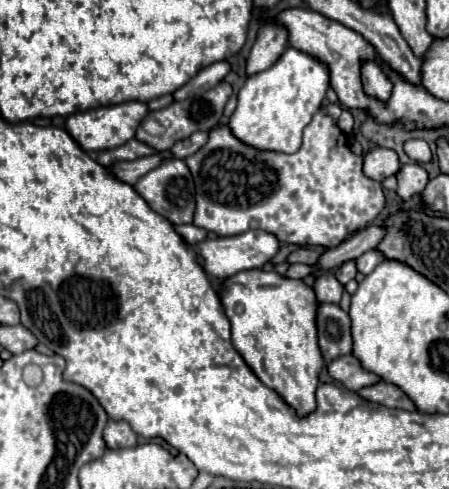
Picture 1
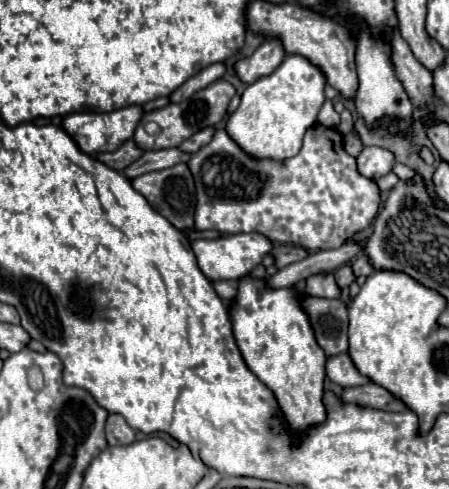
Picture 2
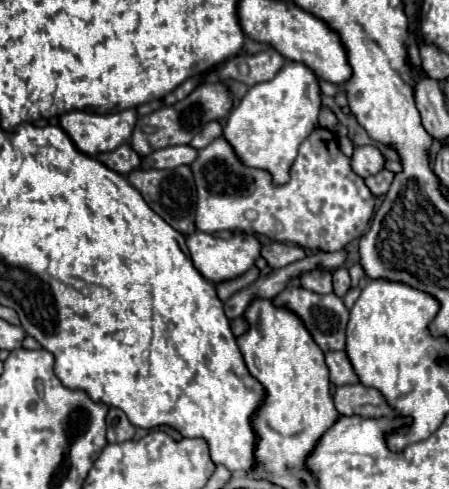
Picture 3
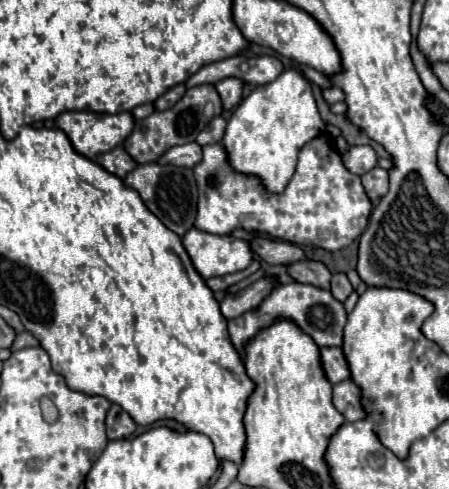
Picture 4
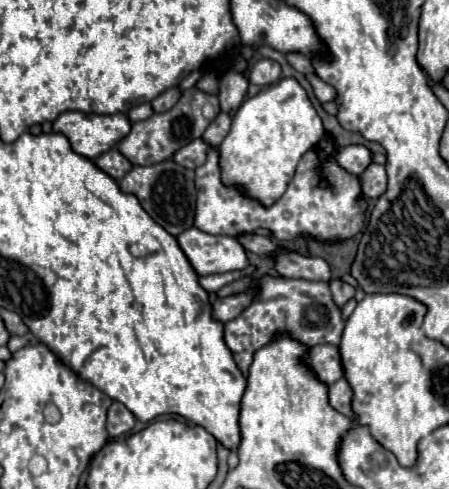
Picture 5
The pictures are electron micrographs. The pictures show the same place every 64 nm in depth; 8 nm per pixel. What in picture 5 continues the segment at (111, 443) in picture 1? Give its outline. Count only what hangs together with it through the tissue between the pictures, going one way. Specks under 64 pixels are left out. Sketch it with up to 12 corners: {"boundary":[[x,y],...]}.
{"boundary":[[122,404],[108,408],[106,430],[112,438],[132,430],[136,418]]}

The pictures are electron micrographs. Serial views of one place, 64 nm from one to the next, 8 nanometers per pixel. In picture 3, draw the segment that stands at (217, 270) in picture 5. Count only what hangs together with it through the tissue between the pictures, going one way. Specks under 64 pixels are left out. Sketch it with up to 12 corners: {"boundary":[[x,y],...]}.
{"boundary":[[196,230],[186,246],[214,284],[242,276],[260,256],[248,234],[224,240]]}

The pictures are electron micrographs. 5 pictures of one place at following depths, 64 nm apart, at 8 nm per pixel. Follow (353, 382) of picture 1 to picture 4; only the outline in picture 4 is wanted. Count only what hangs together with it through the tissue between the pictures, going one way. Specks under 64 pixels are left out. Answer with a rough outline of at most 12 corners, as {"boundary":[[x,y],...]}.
{"boundary":[[320,348],[326,378],[332,384],[350,378],[340,348]]}

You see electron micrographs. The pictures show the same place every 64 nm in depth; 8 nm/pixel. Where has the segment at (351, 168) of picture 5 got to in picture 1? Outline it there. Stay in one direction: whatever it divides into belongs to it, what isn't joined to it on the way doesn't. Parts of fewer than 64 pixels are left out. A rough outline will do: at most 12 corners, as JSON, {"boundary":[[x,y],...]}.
{"boundary":[[388,148],[364,152],[364,174],[384,180],[400,168]]}

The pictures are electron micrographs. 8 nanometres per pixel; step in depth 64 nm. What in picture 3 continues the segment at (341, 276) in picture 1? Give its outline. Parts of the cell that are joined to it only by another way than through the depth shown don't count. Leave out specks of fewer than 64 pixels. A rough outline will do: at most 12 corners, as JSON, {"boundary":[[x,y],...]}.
{"boundary":[[346,268],[334,270],[334,294],[344,298],[350,290]]}

